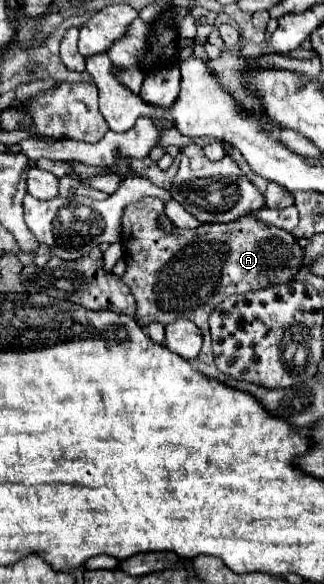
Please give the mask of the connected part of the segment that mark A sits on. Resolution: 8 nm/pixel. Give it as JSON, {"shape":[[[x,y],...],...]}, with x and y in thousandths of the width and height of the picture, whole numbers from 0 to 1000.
{"shape":[[[438,339],[389,353],[377,373],[377,421],[389,428],[383,445],[395,459],[377,479],[414,500],[426,517],[420,538],[438,562],[463,551],[512,558],[556,545],[593,548],[630,579],[611,613],[654,623],[660,610],[642,568],[648,534],[716,503],[901,483],[951,442],[895,397],[772,370],[704,384],[617,384],[593,394],[537,390],[512,397],[494,387],[506,353],[494,339]]]}

